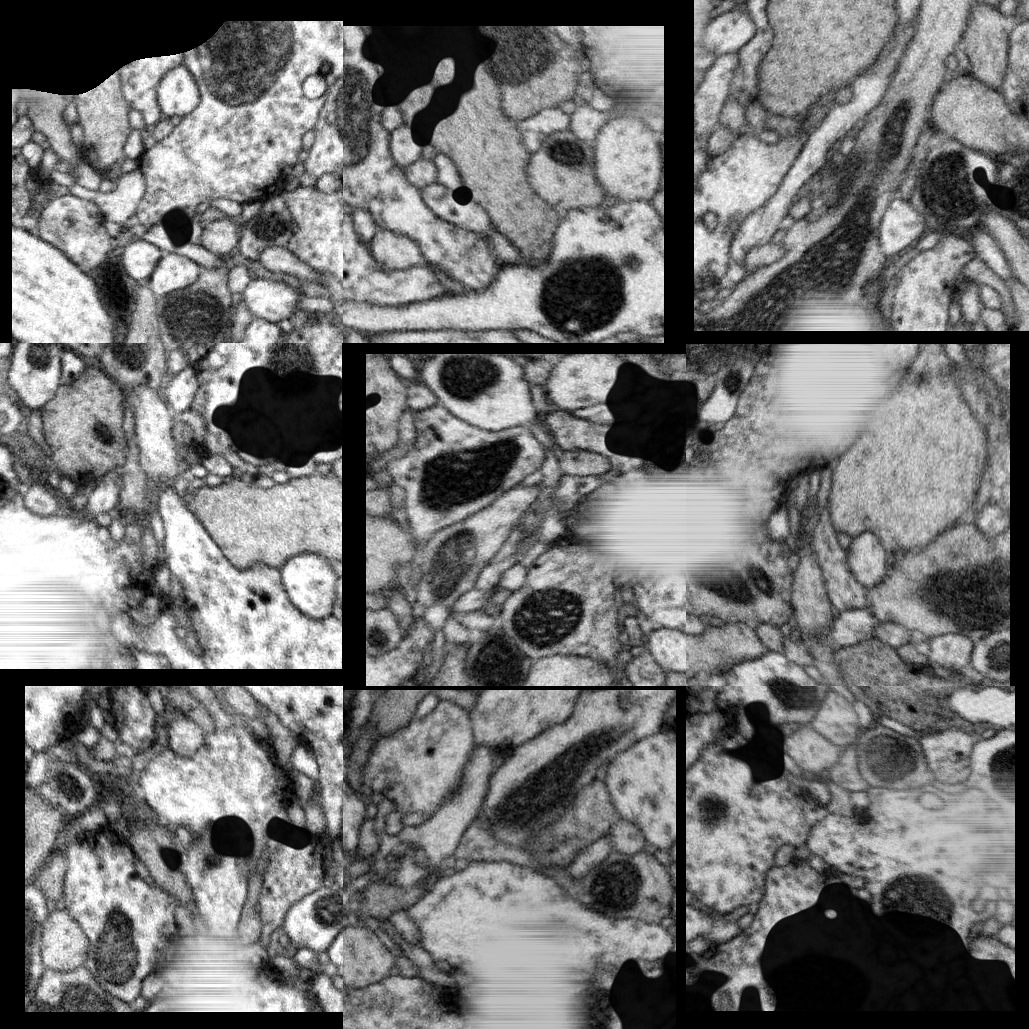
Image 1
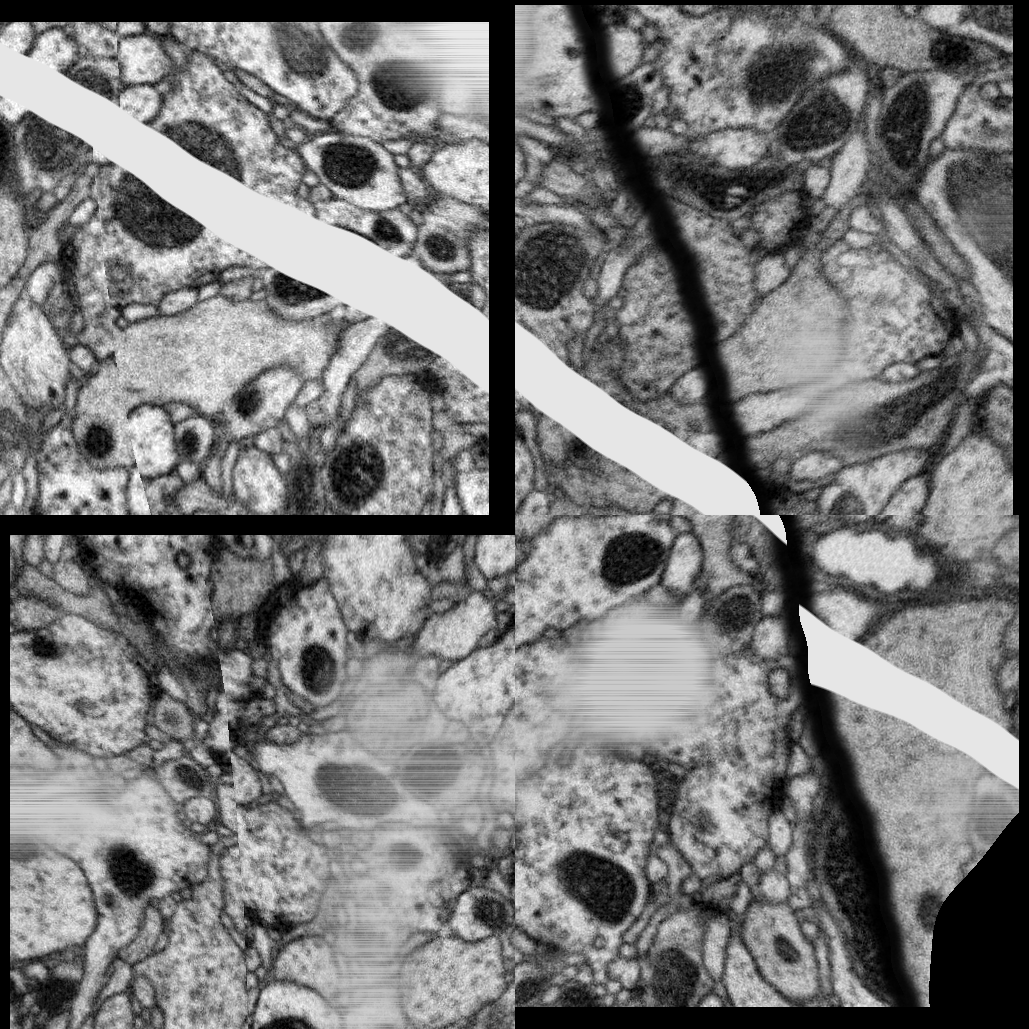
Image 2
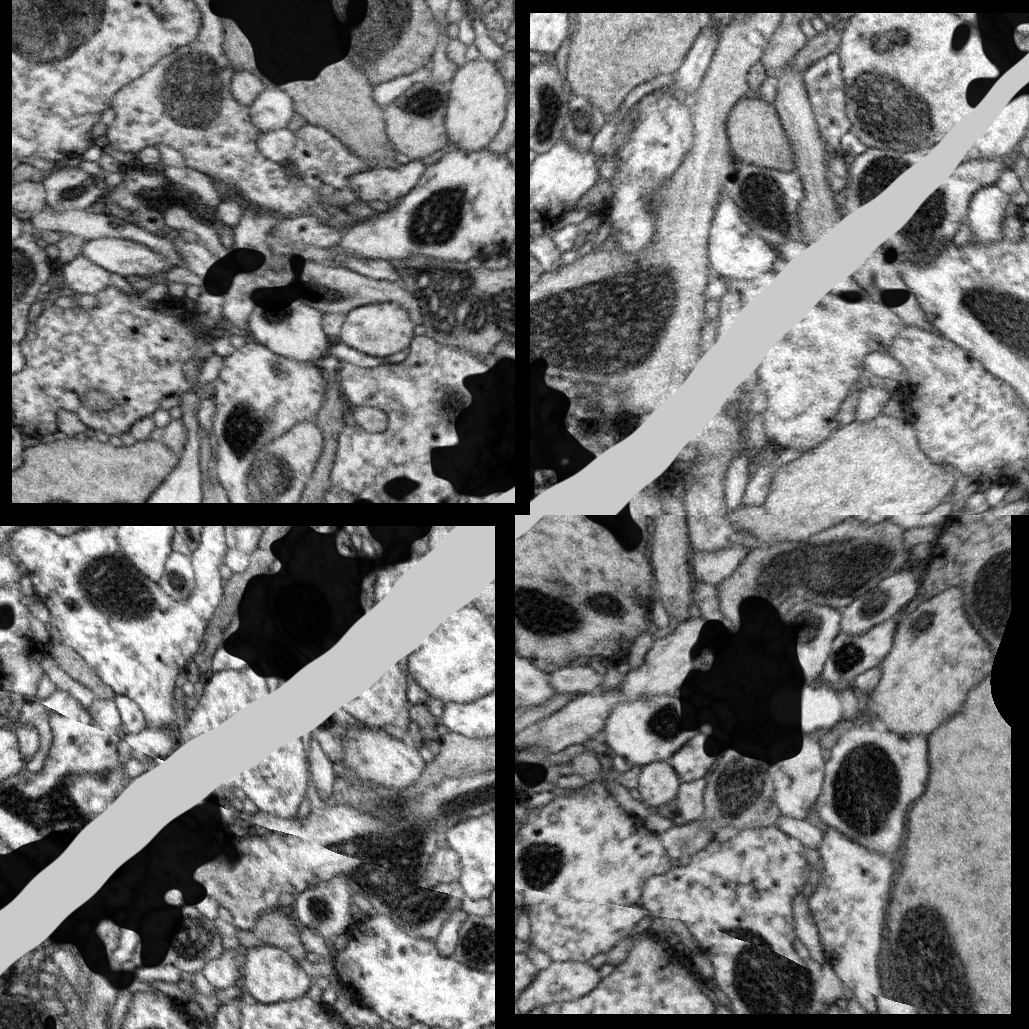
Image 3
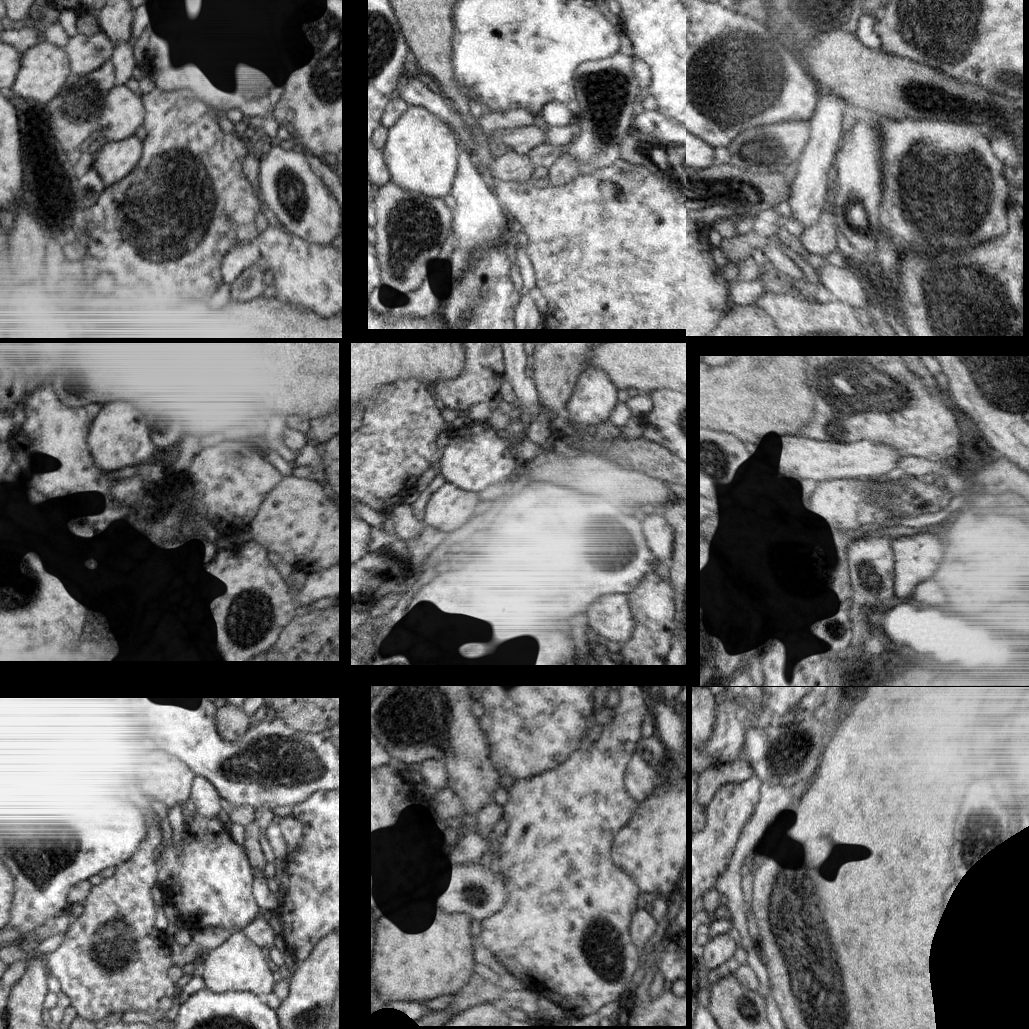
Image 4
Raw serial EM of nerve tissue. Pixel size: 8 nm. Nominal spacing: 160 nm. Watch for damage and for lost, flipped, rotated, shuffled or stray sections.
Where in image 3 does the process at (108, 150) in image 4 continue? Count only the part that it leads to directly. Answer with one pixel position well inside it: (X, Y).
(83, 277)

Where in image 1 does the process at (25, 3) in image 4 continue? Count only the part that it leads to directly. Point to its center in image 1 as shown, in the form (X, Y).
(119, 205)

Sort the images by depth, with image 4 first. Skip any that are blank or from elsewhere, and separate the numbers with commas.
4, 2, 1, 3

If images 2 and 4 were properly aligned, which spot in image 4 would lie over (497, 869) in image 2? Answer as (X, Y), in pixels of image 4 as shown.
(470, 842)

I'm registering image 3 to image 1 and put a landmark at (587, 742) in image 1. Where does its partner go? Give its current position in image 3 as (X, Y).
(421, 814)

